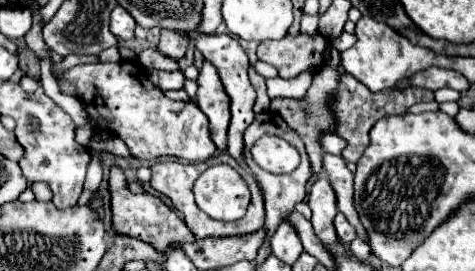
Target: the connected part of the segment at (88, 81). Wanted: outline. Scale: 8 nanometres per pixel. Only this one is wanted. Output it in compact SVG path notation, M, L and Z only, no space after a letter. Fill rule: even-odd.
M120 60L116 64L82 64L68 70L58 80L70 80L78 88L78 98L84 100L86 110L94 106L96 114L104 116L108 128L126 142L132 156L138 160L156 160L160 156L176 156L188 162L204 162L216 152L210 140L208 120L194 100L174 102L154 86L144 66L134 60Z

